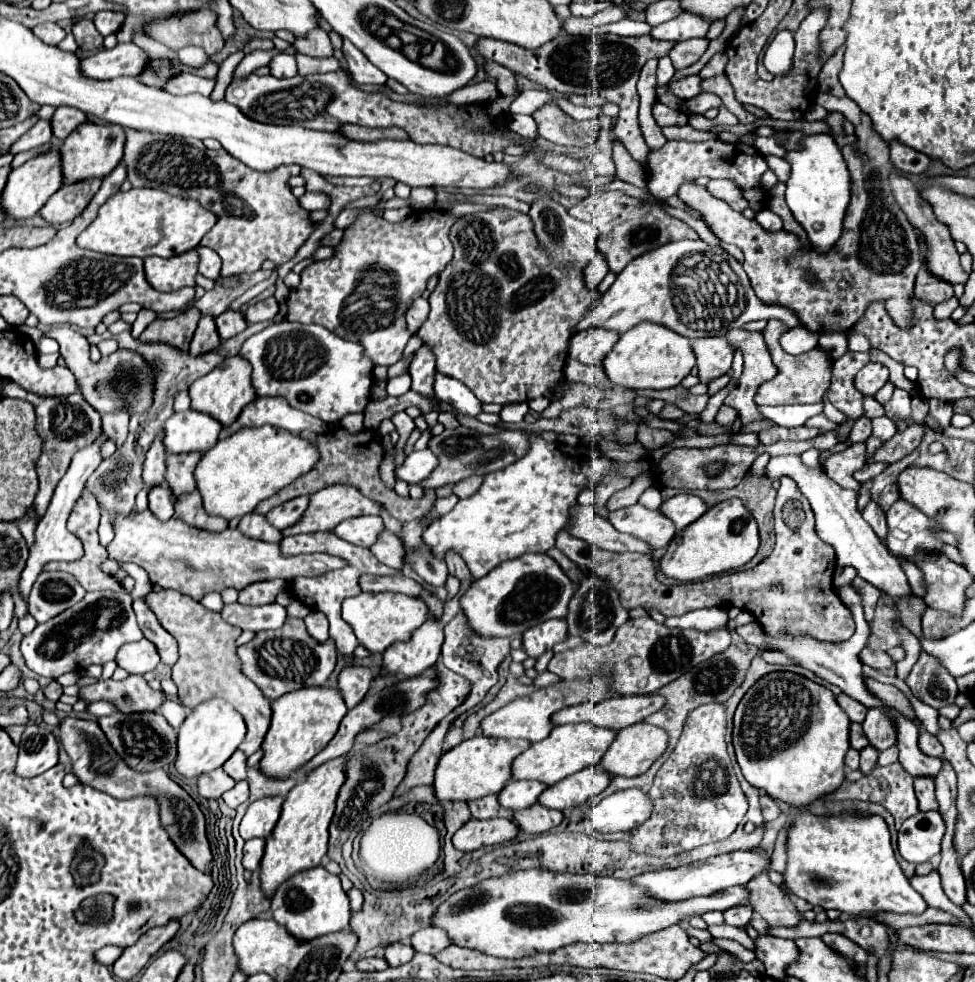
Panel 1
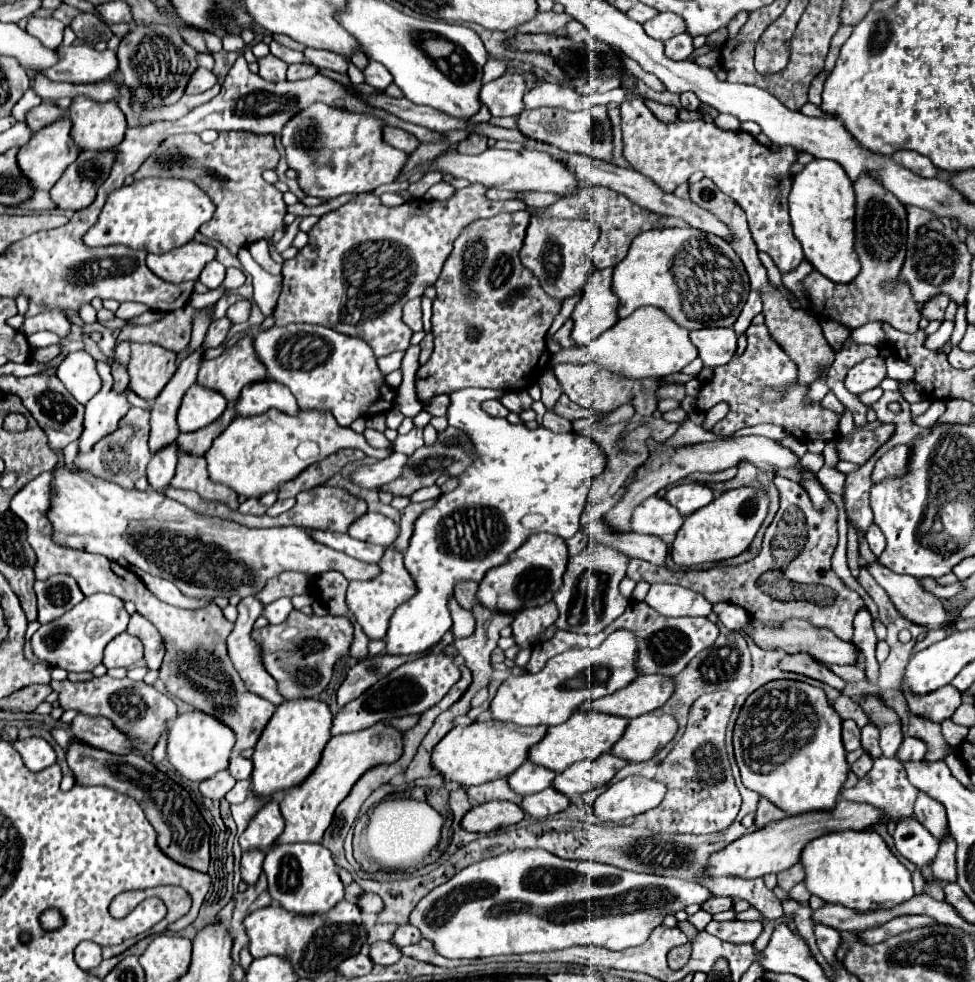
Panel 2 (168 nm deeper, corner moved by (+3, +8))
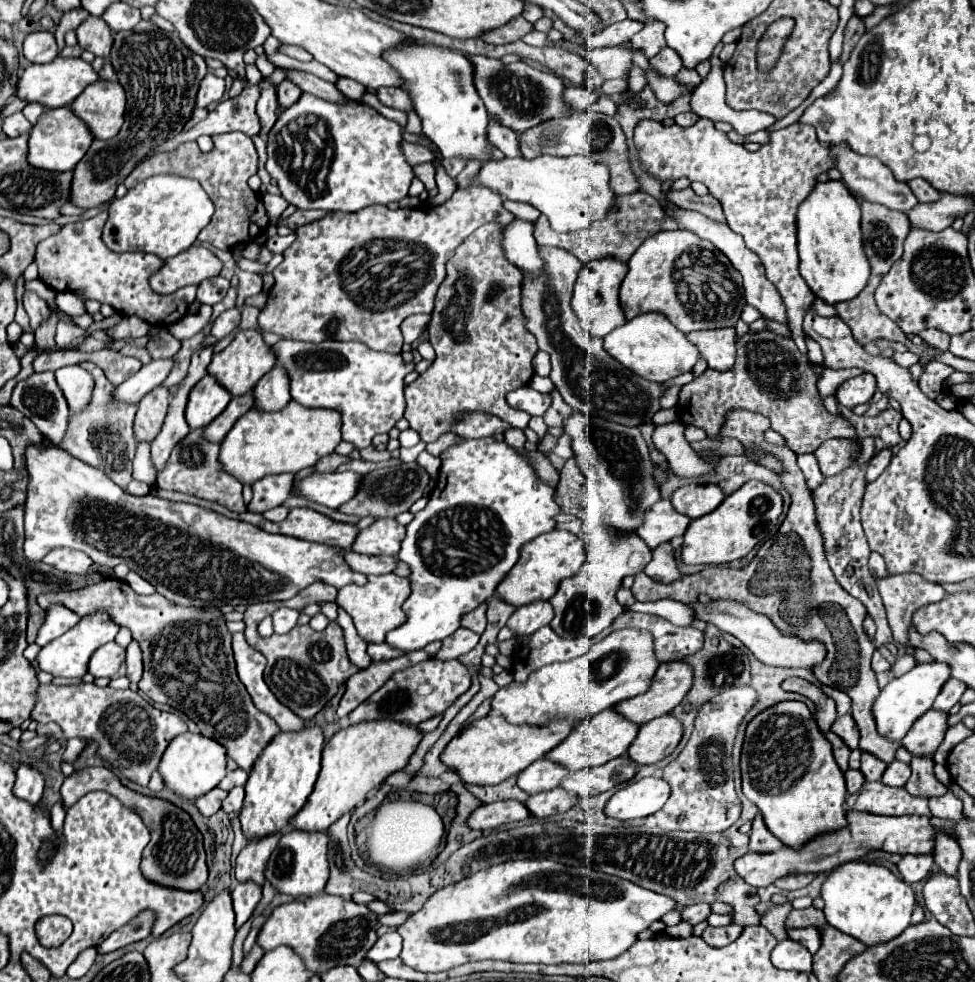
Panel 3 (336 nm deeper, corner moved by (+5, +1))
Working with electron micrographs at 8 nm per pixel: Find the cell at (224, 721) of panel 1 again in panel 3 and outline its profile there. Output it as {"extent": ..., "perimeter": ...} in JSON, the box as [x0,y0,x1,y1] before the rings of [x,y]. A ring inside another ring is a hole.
{"extent":[158,733,226,799],"perimeter":[[[184,733],[168,745],[158,765],[158,771],[162,775],[164,785],[172,793],[176,793],[182,799],[198,799],[206,795],[208,791],[212,791],[220,783],[220,779],[226,775],[226,749],[204,735]]]}

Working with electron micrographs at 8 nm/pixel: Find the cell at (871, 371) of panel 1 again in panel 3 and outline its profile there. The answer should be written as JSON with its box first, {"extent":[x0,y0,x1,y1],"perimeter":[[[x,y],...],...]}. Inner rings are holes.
{"extent":[836,373,876,407],"perimeter":[[[864,373],[844,381],[836,389],[836,401],[844,407],[854,407],[860,403],[868,403],[876,391],[876,377],[872,373]]]}

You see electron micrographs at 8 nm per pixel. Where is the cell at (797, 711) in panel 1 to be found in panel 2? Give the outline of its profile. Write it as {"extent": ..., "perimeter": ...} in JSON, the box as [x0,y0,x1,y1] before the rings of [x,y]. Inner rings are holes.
{"extent":[734,680,850,816],"perimeter":[[[772,680],[746,698],[734,726],[734,754],[742,784],[792,816],[834,808],[850,770],[842,746],[842,718],[836,716],[822,688],[800,680]]]}

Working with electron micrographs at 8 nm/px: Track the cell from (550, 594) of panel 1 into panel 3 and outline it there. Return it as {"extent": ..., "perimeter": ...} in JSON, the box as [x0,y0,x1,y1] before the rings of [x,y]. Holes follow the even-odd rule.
{"extent":[496,529,586,607],"perimeter":[[[552,529],[550,533],[538,535],[534,541],[522,547],[518,563],[502,581],[502,585],[498,585],[496,595],[514,607],[522,607],[538,599],[550,599],[556,593],[560,581],[578,573],[584,561],[586,561],[584,539],[570,531]]]}

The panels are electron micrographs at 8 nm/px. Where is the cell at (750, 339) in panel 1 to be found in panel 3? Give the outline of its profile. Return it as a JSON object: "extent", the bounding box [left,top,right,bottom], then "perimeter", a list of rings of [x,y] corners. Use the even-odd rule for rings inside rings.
{"extent":[676,329,858,453],"perimeter":[[[764,329],[758,333],[750,331],[738,339],[738,357],[736,357],[734,367],[724,373],[706,369],[700,377],[696,377],[692,383],[688,383],[680,389],[680,399],[678,399],[676,409],[678,409],[678,417],[684,425],[702,427],[710,439],[718,437],[720,427],[724,423],[724,413],[728,409],[748,409],[748,411],[762,413],[764,417],[768,417],[772,423],[772,431],[780,433],[786,441],[786,447],[792,449],[794,453],[814,453],[826,439],[858,441],[854,427],[844,417],[830,415],[826,411],[826,407],[822,405],[820,393],[816,389],[816,381],[818,381],[816,371],[812,369],[808,357],[798,351],[792,337],[782,337],[770,329]]]}

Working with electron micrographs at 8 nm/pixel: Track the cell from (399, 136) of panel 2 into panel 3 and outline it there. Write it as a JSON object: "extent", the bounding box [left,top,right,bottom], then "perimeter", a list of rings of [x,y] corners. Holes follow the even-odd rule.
{"extent":[402,143,434,165],"perimeter":[[[402,143],[402,153],[406,155],[406,161],[410,165],[420,165],[420,163],[432,163],[434,153],[418,143]]]}

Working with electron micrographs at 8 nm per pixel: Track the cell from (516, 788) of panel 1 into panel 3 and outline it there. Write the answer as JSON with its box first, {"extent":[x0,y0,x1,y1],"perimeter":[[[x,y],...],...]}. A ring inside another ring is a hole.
{"extent":[518,757,568,795],"perimeter":[[[542,757],[518,775],[518,787],[524,789],[528,795],[534,795],[558,787],[566,775],[568,775],[566,767]]]}

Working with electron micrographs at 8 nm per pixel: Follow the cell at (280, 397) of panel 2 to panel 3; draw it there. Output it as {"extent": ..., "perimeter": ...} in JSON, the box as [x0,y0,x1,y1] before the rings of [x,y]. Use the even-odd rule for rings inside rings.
{"extent":[254,365,290,411],"perimeter":[[[274,365],[270,373],[266,373],[258,385],[254,387],[256,405],[262,411],[278,411],[288,405],[290,397],[290,377],[286,377],[286,371],[280,365]]]}

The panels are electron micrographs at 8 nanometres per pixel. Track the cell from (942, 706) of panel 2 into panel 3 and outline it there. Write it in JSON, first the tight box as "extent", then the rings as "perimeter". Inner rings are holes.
{"extent":[900,709,946,757],"perimeter":[[[930,709],[924,713],[900,741],[912,757],[932,757],[946,733],[946,713]]]}

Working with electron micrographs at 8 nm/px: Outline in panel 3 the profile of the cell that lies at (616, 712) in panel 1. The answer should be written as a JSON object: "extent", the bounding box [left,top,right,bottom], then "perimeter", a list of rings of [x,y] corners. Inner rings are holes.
{"extent":[616,661,694,725],"perimeter":[[[686,661],[662,663],[656,671],[652,687],[648,693],[622,701],[616,711],[630,721],[642,725],[650,719],[670,713],[690,691],[694,673]]]}

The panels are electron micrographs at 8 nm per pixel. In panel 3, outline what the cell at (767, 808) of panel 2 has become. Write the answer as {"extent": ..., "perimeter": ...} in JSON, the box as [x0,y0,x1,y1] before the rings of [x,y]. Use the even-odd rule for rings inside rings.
{"extent":[748,815,782,853],"perimeter":[[[758,815],[758,817],[754,819],[754,823],[752,823],[748,849],[750,849],[752,853],[774,853],[774,851],[782,849],[782,841],[778,841],[778,837],[774,837],[774,835],[766,829],[766,825],[764,825],[764,821],[762,821],[760,815]]]}

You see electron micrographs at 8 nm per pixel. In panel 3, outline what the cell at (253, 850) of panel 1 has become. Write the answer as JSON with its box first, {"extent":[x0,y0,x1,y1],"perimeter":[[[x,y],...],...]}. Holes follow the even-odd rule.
{"extent":[232,883,262,929],"perimeter":[[[238,883],[232,889],[232,899],[234,899],[234,913],[236,913],[236,929],[240,929],[252,915],[254,907],[262,899],[262,889],[254,883]]]}

